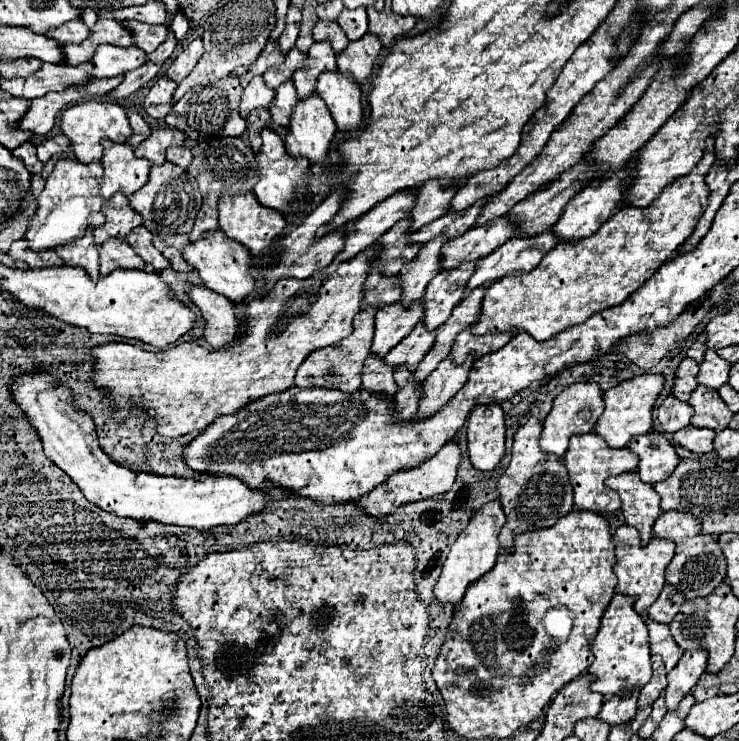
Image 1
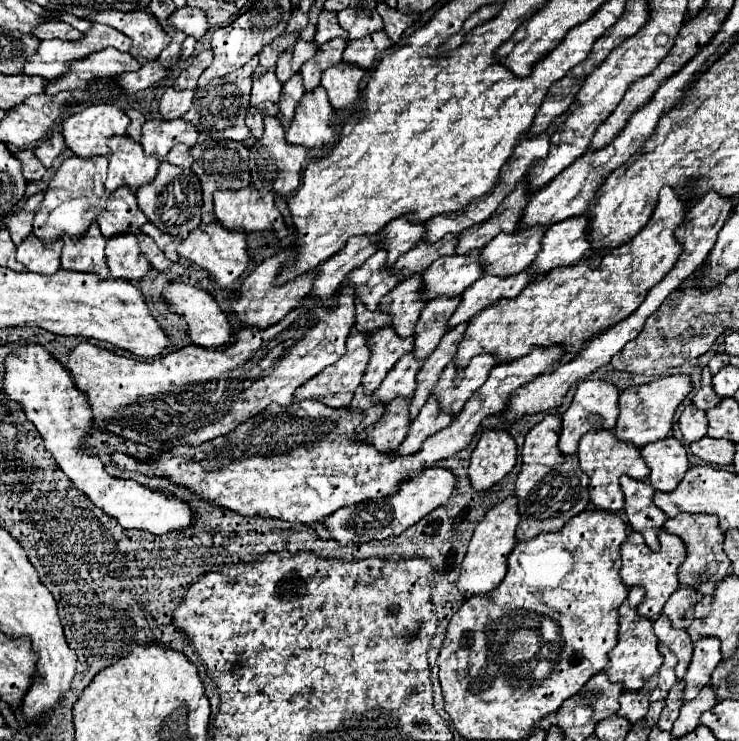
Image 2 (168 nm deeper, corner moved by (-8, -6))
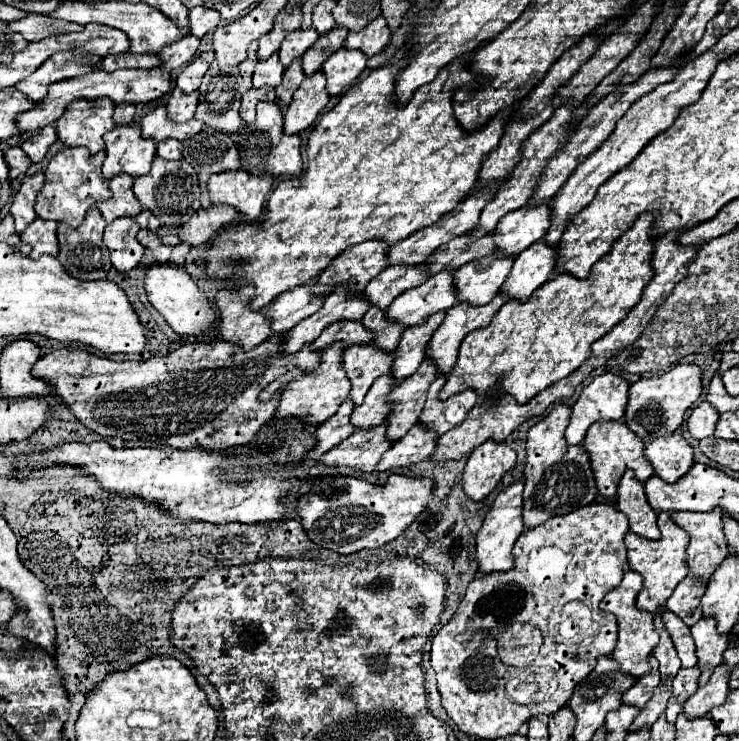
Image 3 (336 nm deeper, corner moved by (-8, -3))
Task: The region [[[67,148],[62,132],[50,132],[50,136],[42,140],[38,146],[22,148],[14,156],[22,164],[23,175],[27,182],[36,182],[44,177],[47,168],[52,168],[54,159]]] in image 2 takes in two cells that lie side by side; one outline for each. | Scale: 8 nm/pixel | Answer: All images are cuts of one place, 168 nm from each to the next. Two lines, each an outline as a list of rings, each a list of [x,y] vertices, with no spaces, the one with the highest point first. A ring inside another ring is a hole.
[[[50,132],[50,136],[42,140],[38,146],[34,146],[33,151],[44,167],[51,169],[54,159],[67,148],[62,132]]]
[[[22,148],[22,150],[17,151],[14,156],[17,157],[20,164],[22,164],[23,175],[25,179],[27,179],[27,182],[40,181],[48,170],[44,167],[43,163],[41,163],[40,159],[34,155],[33,148]]]

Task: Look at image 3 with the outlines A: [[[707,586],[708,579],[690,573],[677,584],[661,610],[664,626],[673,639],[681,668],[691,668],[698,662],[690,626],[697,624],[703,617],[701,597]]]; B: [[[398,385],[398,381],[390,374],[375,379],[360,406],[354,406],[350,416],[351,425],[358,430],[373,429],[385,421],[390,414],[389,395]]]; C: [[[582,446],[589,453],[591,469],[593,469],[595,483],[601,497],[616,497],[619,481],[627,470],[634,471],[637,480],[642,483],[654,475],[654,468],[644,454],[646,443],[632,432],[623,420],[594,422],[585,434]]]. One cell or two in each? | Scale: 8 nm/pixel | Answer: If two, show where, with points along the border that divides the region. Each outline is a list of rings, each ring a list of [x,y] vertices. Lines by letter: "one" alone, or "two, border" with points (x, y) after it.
A: two, border (664, 609), (670, 610), (689, 627)
B: one
C: one

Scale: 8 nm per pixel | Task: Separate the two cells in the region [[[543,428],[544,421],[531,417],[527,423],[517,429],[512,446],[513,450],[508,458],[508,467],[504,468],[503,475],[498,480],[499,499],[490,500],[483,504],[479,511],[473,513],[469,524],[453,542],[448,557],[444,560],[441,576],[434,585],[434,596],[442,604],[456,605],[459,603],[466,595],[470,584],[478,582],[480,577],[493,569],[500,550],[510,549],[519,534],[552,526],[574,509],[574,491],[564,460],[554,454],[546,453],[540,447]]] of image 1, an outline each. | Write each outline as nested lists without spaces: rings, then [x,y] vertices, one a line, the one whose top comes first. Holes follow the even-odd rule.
[[[531,417],[527,420],[527,423],[517,429],[512,446],[513,450],[508,458],[508,467],[504,468],[503,475],[498,480],[499,500],[506,516],[506,523],[501,528],[498,536],[502,550],[510,549],[514,539],[519,534],[552,526],[552,524],[557,523],[559,519],[565,517],[574,509],[574,491],[564,460],[554,454],[546,453],[540,447],[540,437],[543,428],[544,421]]]
[[[499,499],[490,500],[473,513],[467,527],[453,542],[448,557],[444,560],[441,576],[434,585],[434,596],[439,602],[456,605],[466,595],[466,590],[472,582],[478,582],[480,577],[493,569],[501,550],[498,536],[505,523],[506,516]]]

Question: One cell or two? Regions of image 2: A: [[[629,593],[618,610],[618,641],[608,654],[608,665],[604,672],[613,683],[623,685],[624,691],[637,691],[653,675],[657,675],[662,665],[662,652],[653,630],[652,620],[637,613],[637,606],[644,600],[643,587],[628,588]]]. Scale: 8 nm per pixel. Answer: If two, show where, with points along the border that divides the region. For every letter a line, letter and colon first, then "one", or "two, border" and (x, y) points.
A: one

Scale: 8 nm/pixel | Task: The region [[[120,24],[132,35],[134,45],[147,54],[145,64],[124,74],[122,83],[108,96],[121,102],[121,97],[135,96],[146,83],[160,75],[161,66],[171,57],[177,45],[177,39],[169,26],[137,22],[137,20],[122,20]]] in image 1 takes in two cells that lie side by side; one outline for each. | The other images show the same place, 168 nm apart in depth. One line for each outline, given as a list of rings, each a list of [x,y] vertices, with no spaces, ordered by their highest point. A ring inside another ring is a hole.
[[[122,20],[120,24],[132,35],[134,45],[144,53],[152,53],[167,38],[169,26],[137,22],[137,20]]]
[[[168,30],[167,38],[152,53],[147,54],[145,64],[141,67],[128,71],[124,74],[122,83],[113,91],[108,92],[108,96],[121,102],[121,97],[129,97],[131,93],[135,96],[137,91],[146,83],[160,75],[161,66],[171,57],[173,50],[177,45],[177,39],[173,35],[173,31]]]

